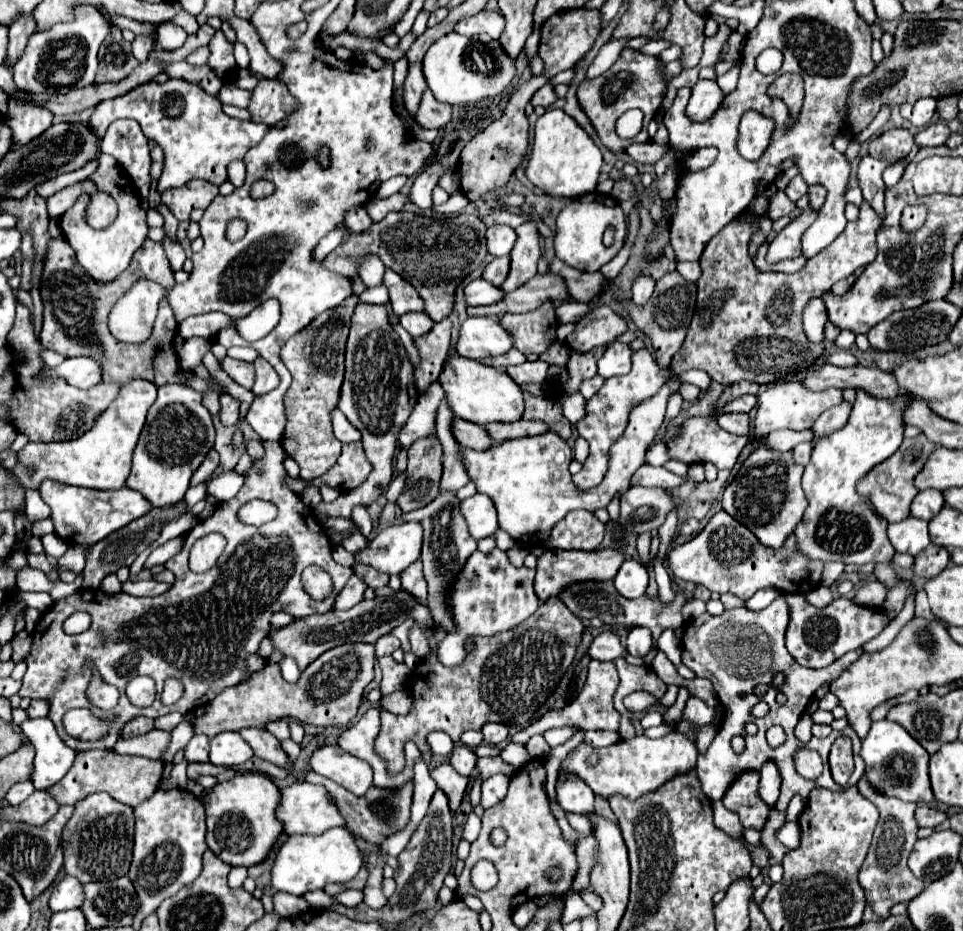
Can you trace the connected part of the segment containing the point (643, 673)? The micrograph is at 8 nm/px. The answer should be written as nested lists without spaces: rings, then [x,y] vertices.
[[[616,658],[614,662],[616,662],[616,668],[618,668],[618,676],[620,676],[620,686],[618,686],[616,696],[614,696],[614,706],[622,714],[620,734],[624,738],[628,738],[628,724],[630,724],[632,718],[640,720],[640,712],[638,714],[630,712],[622,702],[624,696],[628,696],[630,692],[636,692],[636,690],[644,690],[644,692],[652,694],[656,700],[660,700],[666,692],[666,684],[648,666],[632,666],[624,658]]]

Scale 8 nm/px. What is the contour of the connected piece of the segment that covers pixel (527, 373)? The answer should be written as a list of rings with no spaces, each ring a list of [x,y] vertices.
[[[542,360],[536,362],[524,362],[520,366],[510,366],[506,370],[518,384],[524,382],[544,382],[546,380],[546,372],[548,372],[548,364]]]

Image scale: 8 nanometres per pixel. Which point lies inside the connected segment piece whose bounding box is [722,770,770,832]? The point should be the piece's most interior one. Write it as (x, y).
(741, 797)

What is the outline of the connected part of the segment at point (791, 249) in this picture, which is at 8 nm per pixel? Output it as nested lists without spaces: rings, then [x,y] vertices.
[[[804,210],[798,214],[778,236],[770,242],[766,260],[768,262],[780,262],[784,258],[798,258],[800,256],[800,238],[806,232],[806,228],[816,220],[814,210]]]

